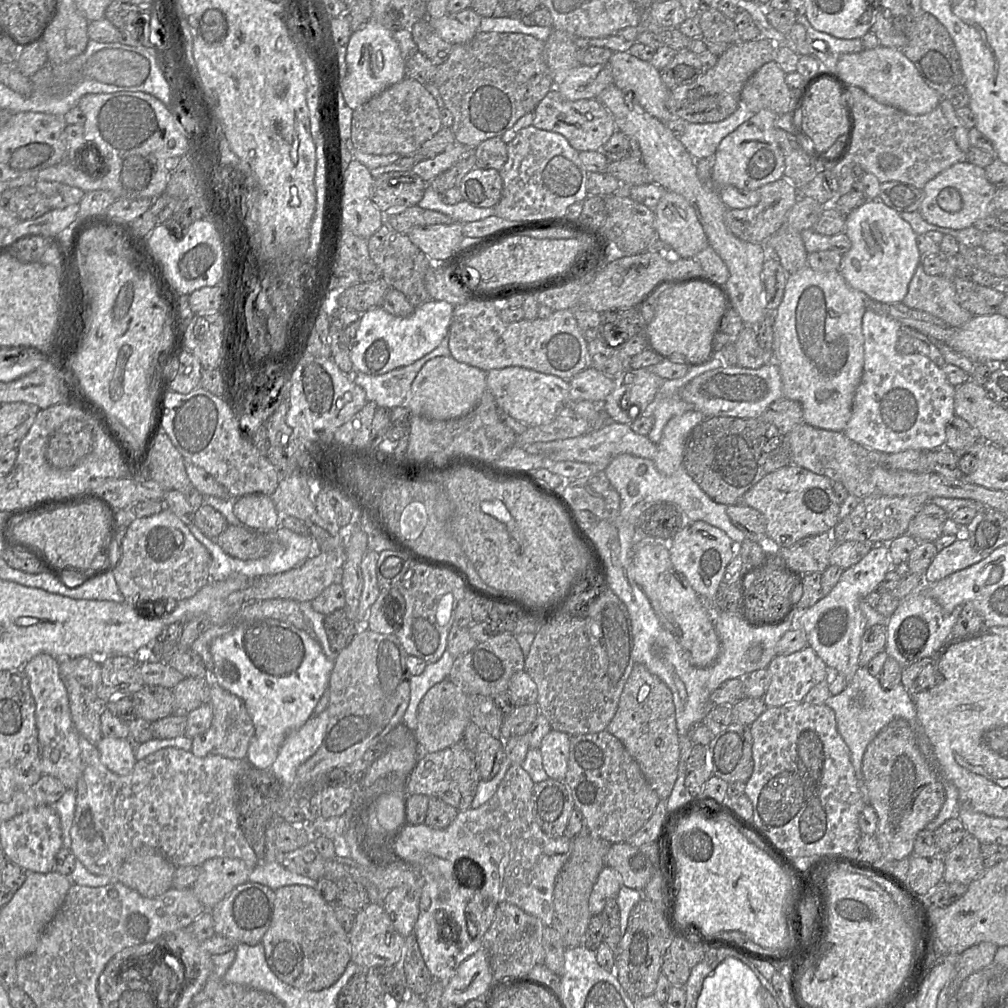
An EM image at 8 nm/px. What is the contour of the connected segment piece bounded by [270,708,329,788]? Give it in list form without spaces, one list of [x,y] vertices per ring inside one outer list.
[[[328,708],[315,717],[310,717],[300,728],[288,733],[270,771],[286,788],[298,783],[298,767],[320,748],[329,724]]]

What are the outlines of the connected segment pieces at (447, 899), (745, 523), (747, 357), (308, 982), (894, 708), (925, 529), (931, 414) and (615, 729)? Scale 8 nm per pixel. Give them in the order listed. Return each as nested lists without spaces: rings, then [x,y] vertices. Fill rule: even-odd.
[[[443,879],[425,880],[413,934],[430,974],[434,980],[442,983],[452,979],[461,963],[483,947],[482,940],[474,940],[468,931],[466,919],[468,901]]]
[[[738,503],[727,506],[726,512],[733,525],[744,533],[746,539],[767,544],[766,519],[758,510]]]
[[[745,326],[740,331],[735,348],[737,365],[740,367],[757,369],[772,362],[772,354],[760,347],[754,326]]]
[[[305,885],[275,890],[274,912],[262,938],[266,961],[284,983],[306,991],[320,991],[335,984],[351,962],[351,944],[331,904]]]
[[[859,667],[847,687],[837,695],[831,695],[824,704],[835,713],[839,734],[850,749],[850,759],[865,804],[869,803],[868,789],[862,772],[863,756],[869,743],[894,719],[907,720],[911,725],[917,724],[916,707],[912,695],[902,682],[892,689],[884,689],[877,676],[871,675],[866,667]]]
[[[928,502],[910,521],[907,532],[917,541],[935,542],[942,533],[942,526],[949,515],[939,506]]]
[[[867,309],[862,318],[862,332],[864,336],[864,367],[861,381],[856,389],[853,404],[852,404],[852,414],[851,418],[848,421],[846,427],[843,430],[843,433],[852,441],[875,451],[882,453],[898,453],[905,450],[913,449],[918,451],[931,451],[937,450],[939,448],[945,447],[946,441],[946,426],[948,422],[955,416],[954,411],[954,396],[955,396],[955,387],[953,387],[947,377],[936,363],[931,361],[928,357],[919,354],[917,352],[913,354],[900,354],[897,349],[897,341],[901,336],[901,327],[902,325],[895,319],[879,314],[872,309]]]
[[[634,664],[616,713],[605,730],[622,742],[659,799],[667,799],[677,779],[680,758],[675,706],[667,685],[644,665]]]

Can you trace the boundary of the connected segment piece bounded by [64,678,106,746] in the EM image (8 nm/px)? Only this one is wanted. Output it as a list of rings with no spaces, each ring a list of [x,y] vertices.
[[[64,678],[64,682],[76,730],[90,743],[97,746],[103,737],[101,715],[106,702],[98,697],[93,688],[83,686],[75,678]]]

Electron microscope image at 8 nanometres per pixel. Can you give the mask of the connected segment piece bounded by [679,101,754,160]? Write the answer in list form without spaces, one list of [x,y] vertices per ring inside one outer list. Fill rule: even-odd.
[[[740,101],[737,109],[722,121],[688,123],[679,141],[695,160],[713,157],[720,141],[753,115]]]

